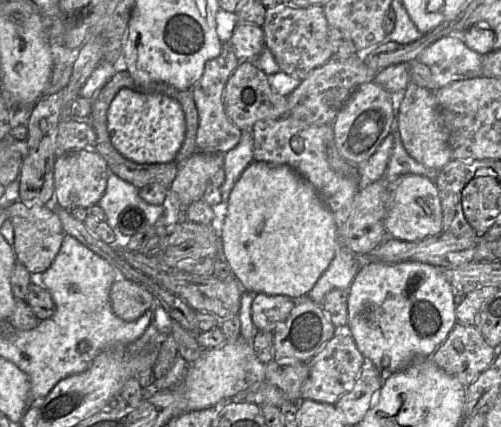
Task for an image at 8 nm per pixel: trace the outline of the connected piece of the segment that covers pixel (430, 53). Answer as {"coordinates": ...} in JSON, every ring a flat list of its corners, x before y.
{"coordinates":[[447,35,426,47,417,60,431,71,437,89,459,80,467,80,482,75,481,55,469,49,460,35]]}

